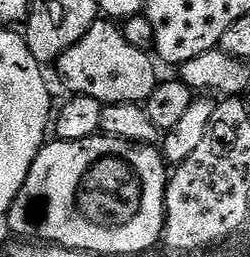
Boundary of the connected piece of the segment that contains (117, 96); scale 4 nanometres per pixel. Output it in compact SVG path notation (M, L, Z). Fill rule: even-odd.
M101 17L91 25L91 29L87 29L87 33L79 42L71 45L67 53L59 56L55 70L58 77L65 82L66 89L73 95L95 97L95 101L103 105L144 104L159 82L159 76L152 62L154 63L154 60L150 52L135 49L135 45L127 41L124 30L116 22Z

